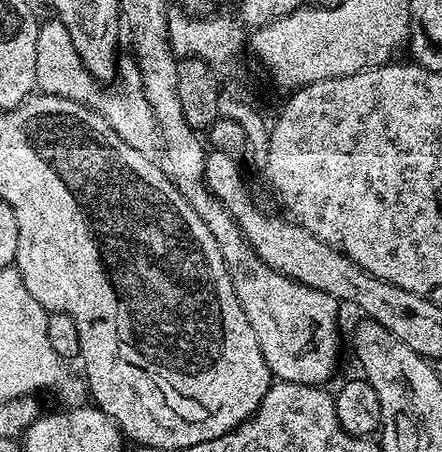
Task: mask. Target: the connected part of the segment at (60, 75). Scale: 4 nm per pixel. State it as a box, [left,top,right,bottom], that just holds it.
[37,17,158,153]

